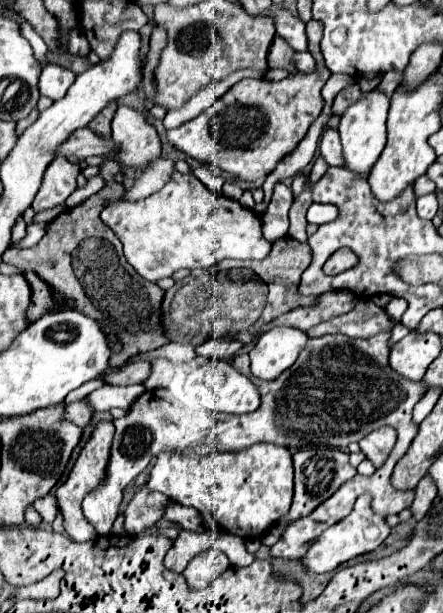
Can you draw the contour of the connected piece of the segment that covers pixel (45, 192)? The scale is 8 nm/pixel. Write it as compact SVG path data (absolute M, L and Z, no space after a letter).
M56 158L46 168L42 186L40 186L40 190L38 190L38 194L36 194L34 202L32 202L34 214L64 204L64 200L76 190L78 174L80 174L78 164L74 164L70 160Z

